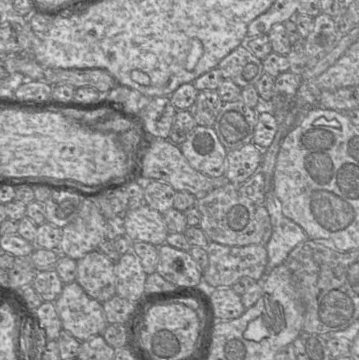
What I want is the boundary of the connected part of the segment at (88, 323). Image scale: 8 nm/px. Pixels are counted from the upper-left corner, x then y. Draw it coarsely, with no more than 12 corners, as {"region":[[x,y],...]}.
{"region":[[75,281],[54,304],[62,329],[81,342],[109,325],[102,303]]}

